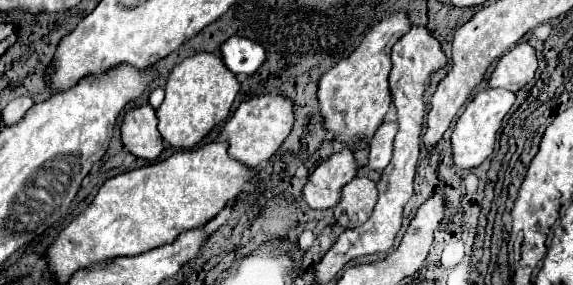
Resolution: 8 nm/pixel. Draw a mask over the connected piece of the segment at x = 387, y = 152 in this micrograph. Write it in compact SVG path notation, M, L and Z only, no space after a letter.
M383 123L369 143L369 167L383 171L393 153L393 139L397 133L397 123Z

